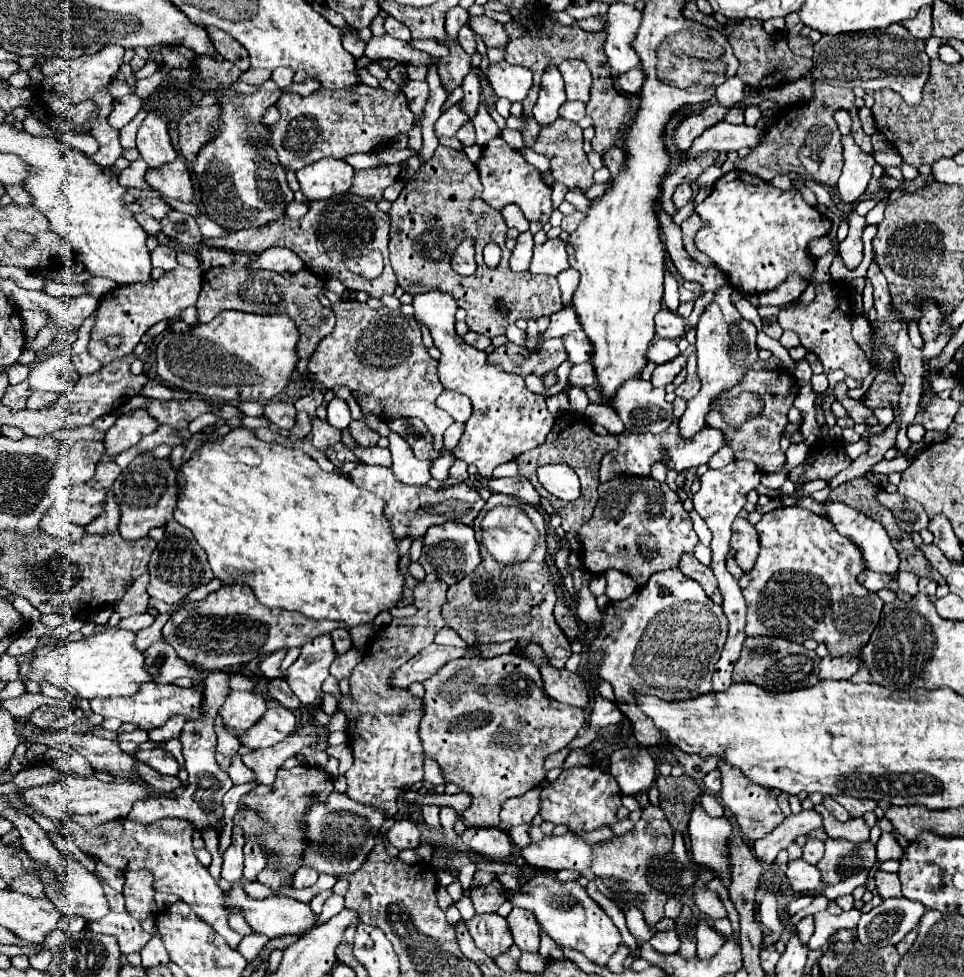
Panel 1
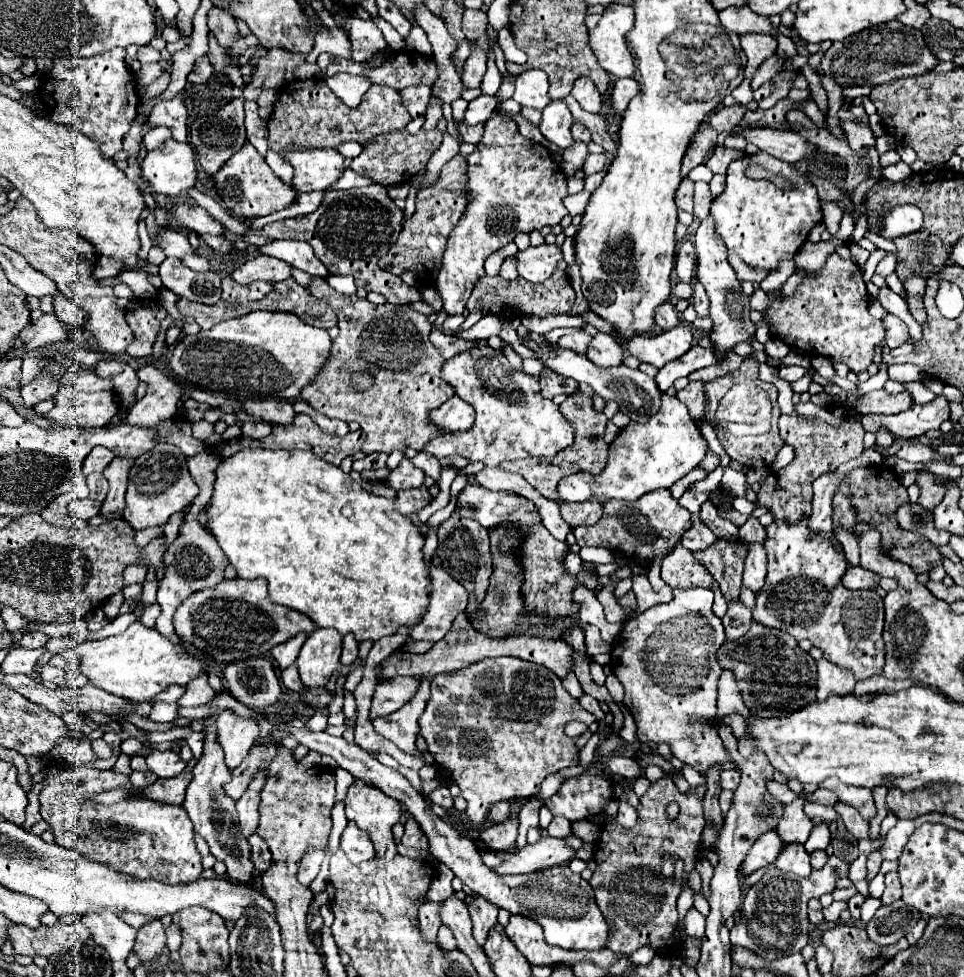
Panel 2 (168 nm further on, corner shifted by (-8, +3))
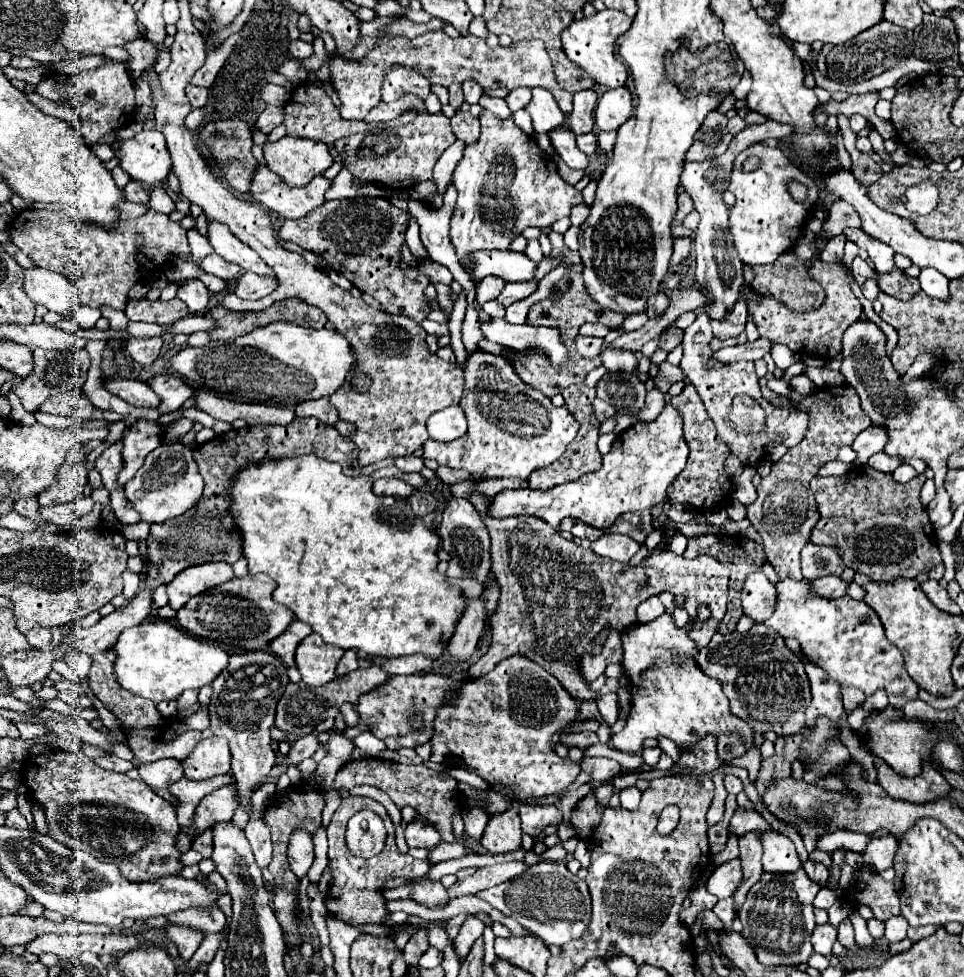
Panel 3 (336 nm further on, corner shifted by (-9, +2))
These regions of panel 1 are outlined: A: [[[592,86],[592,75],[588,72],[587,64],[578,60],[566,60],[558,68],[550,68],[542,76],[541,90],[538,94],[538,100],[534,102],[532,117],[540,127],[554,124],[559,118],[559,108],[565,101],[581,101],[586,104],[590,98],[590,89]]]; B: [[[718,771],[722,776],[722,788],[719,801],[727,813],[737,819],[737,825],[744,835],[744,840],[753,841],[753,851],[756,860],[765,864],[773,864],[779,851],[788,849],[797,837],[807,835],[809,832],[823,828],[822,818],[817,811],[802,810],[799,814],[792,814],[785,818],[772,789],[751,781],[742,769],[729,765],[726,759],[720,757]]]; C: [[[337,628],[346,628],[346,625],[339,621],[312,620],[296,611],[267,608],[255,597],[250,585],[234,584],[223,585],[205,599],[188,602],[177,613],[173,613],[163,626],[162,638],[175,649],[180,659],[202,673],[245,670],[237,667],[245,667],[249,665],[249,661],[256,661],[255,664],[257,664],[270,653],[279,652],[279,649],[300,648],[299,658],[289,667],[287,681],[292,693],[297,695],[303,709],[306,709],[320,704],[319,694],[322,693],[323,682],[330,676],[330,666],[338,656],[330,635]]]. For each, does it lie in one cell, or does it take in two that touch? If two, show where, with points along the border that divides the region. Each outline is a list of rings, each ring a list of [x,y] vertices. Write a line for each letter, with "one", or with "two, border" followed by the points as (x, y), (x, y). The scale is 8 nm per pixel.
A: two, border (558, 68), (563, 84), (566, 99)
B: two, border (785, 819), (769, 832), (754, 842)
C: two, border (329, 634), (319, 634), (299, 647)

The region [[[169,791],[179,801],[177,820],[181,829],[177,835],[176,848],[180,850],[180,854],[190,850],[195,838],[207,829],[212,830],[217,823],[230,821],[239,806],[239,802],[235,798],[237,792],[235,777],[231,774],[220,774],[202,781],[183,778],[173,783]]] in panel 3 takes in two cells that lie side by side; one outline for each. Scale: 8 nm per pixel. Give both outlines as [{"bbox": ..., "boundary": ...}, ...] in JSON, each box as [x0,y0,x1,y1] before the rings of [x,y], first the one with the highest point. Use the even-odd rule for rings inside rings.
[{"bbox":[169,774,235,828],"boundary":[[[220,774],[202,781],[183,778],[173,783],[169,791],[179,801],[177,820],[180,828],[189,827],[189,824],[193,822],[194,810],[196,810],[203,797],[227,784],[235,784],[235,777],[231,774]]]},{"bbox":[176,784,239,854],"boundary":[[[227,784],[203,797],[194,810],[193,822],[189,827],[181,827],[177,835],[176,848],[180,850],[180,854],[190,850],[195,838],[207,829],[212,830],[217,823],[230,821],[239,806],[235,798],[236,792],[236,784]]]}]

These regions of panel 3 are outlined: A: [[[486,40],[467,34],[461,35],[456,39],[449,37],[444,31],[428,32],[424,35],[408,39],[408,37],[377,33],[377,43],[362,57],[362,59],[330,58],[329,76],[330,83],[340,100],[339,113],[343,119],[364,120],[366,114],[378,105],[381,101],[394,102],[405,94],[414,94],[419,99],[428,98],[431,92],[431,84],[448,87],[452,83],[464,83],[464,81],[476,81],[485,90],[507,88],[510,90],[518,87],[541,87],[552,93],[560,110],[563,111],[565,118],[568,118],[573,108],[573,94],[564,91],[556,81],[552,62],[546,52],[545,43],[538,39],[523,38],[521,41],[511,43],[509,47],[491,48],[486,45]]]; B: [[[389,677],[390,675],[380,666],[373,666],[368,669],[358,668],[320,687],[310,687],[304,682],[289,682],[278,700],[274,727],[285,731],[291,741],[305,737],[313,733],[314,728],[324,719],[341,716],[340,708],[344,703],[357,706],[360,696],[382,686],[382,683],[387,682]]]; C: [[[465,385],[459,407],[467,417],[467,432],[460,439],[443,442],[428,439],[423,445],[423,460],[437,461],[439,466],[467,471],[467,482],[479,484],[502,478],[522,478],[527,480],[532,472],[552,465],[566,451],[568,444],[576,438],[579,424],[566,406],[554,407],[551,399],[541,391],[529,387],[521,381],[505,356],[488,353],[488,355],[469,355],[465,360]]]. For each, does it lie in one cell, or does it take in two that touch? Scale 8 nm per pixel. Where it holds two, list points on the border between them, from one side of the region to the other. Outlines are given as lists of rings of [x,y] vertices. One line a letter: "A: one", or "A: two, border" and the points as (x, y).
A: two, border (431, 83), (416, 70), (401, 64), (394, 64), (382, 76), (380, 85), (381, 100)
B: one
C: one

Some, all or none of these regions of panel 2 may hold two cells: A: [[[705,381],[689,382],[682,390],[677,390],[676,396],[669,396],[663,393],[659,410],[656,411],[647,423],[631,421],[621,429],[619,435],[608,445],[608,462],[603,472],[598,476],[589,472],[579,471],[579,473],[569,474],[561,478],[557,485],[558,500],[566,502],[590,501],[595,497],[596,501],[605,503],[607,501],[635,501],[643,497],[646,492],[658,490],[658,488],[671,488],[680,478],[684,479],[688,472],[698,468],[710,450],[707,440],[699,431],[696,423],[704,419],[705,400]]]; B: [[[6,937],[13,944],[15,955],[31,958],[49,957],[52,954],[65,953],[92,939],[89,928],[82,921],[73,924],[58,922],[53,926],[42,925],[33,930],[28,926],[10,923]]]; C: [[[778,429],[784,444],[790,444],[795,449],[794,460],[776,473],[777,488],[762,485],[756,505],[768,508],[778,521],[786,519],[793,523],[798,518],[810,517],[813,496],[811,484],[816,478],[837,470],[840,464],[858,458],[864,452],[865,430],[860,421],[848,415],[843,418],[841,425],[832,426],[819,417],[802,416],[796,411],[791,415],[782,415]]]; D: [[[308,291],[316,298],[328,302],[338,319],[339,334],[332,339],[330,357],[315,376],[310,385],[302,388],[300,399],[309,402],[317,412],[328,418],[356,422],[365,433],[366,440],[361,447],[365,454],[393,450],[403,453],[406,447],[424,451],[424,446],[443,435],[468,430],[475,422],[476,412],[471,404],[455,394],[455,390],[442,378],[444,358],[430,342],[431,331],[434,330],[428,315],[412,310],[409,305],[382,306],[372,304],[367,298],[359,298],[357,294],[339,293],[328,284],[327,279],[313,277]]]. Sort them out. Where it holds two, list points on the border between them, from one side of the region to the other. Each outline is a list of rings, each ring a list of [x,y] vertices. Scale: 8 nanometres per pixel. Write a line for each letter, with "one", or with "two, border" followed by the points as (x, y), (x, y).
A: two, border (675, 397), (686, 407), (689, 416), (696, 422)
B: one
C: one
D: two, border (454, 394), (429, 414), (430, 420), (446, 432)

